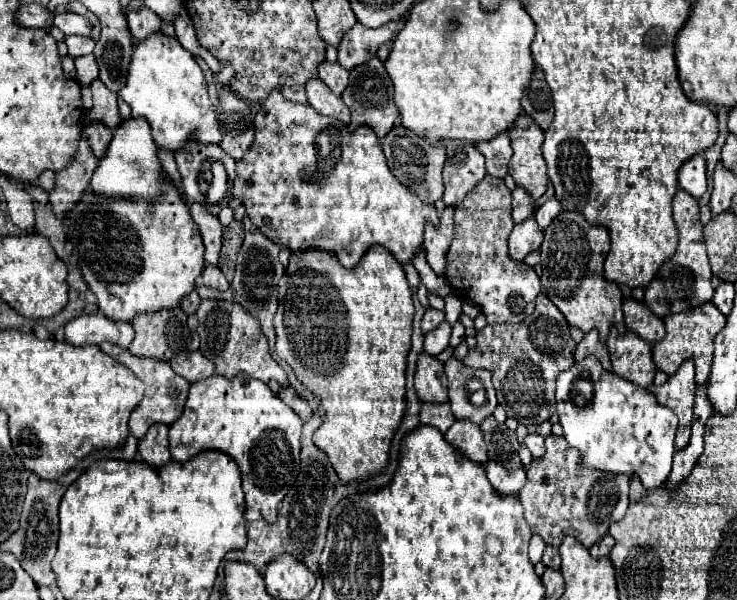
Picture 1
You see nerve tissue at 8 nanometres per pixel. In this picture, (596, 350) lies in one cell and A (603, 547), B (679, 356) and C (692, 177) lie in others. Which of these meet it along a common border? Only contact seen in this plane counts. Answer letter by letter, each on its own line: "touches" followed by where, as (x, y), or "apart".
A: apart
B: apart
C: apart

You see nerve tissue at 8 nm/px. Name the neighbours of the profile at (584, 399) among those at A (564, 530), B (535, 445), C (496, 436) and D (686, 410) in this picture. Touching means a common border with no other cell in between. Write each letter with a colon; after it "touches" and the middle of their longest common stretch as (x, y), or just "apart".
A: touches (587, 466)
B: apart
C: apart
D: touches (671, 412)

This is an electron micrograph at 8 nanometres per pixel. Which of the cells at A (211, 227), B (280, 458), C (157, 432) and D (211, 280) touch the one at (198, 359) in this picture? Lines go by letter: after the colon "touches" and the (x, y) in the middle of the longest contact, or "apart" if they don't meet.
A: apart
B: touches (201, 380)
C: apart
D: apart

